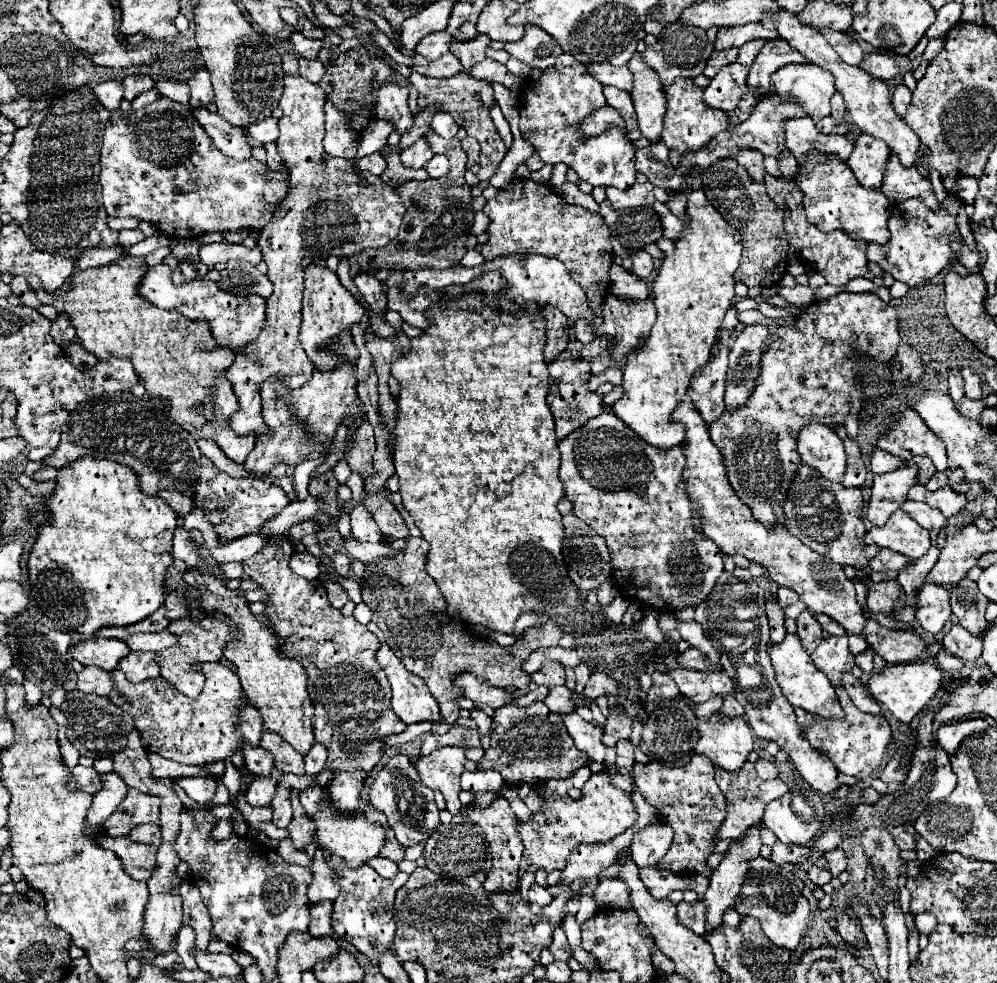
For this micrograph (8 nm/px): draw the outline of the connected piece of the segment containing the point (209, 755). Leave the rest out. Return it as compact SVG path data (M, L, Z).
M219 662L195 664L193 670L203 672L205 688L199 698L191 700L185 694L177 692L173 684L161 678L153 678L141 684L125 680L123 672L115 668L111 672L113 690L107 696L123 712L133 716L135 728L141 734L141 742L149 752L157 752L163 758L181 762L181 764L207 764L215 760L225 760L233 754L239 742L237 722L239 722L239 704L245 702L239 678L233 670Z

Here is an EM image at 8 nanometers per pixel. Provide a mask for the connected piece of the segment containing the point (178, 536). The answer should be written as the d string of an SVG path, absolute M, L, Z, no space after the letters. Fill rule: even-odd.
M177 518L177 530L173 534L173 558L183 560L187 564L187 568L195 568L199 562L199 554L195 544L189 538L189 532L183 530L183 518Z

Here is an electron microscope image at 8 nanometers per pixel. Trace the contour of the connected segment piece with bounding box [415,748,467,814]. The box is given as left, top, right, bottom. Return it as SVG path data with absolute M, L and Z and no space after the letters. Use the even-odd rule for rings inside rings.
M441 748L431 752L429 756L419 756L419 760L415 762L421 784L441 792L451 814L461 812L459 776L465 770L465 752L467 748Z

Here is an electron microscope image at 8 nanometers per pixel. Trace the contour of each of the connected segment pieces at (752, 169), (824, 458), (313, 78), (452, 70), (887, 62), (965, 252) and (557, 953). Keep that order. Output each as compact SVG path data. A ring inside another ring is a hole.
M741 150L741 152L737 154L737 162L739 162L741 166L745 166L745 170L749 172L749 176L753 176L753 180L763 182L763 174L765 174L763 156L761 156L757 150Z
M809 424L807 428L801 428L797 444L803 464L817 470L817 474L829 482L843 482L847 456L843 442L835 432L829 432L823 424Z
M299 58L299 74L309 82L319 82L325 74L325 66L319 60Z
M451 52L445 54L445 56L441 56L435 62L423 60L421 54L417 54L413 60L415 60L415 66L413 66L415 72L421 72L421 74L427 74L427 76L433 76L433 78L451 77L453 74L459 74L463 70L459 58L455 58Z
M871 54L861 62L861 68L871 74L873 78L879 80L893 80L899 76L899 64L895 62L895 58L885 56L885 54Z
M961 244L961 254L959 254L959 262L965 268L975 268L979 264L979 252L971 252L967 248L967 244Z
M563 926L557 928L557 932L553 934L553 944L549 946L551 954L555 956L555 960L563 960L567 962L573 954L571 954L571 948L569 948L569 942L567 942L567 936L563 932Z

